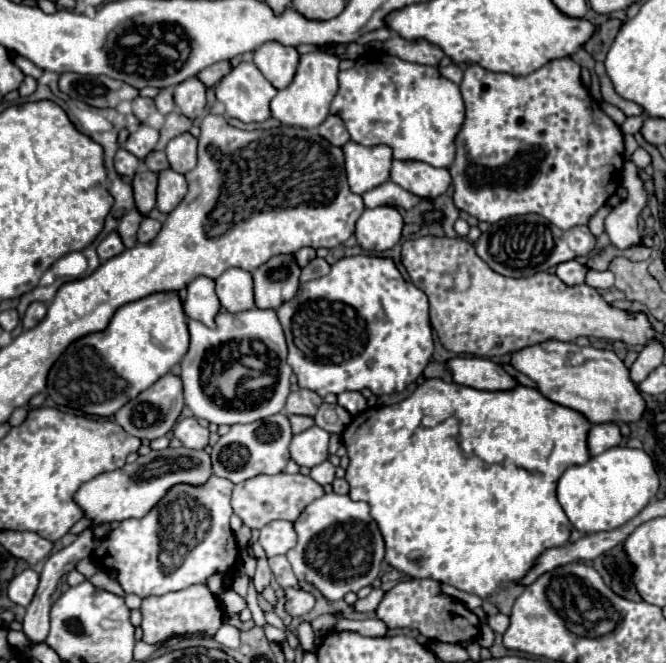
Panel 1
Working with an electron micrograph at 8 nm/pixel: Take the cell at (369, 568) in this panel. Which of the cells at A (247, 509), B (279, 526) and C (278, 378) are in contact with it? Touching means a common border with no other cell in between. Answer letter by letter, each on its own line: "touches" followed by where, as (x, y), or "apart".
A: touches (307, 505)
B: touches (296, 540)
C: apart

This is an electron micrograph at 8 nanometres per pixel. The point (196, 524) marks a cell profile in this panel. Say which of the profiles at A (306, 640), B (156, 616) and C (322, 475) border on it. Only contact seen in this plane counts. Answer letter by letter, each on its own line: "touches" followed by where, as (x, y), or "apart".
A: apart
B: touches (173, 591)
C: apart

